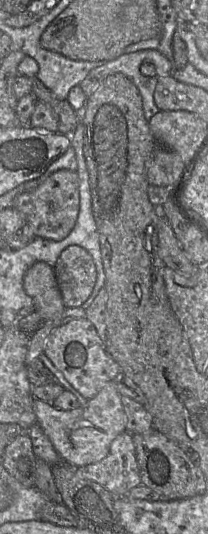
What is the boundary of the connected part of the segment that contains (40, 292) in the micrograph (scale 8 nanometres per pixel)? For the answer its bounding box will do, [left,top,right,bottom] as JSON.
[23,261,66,322]

